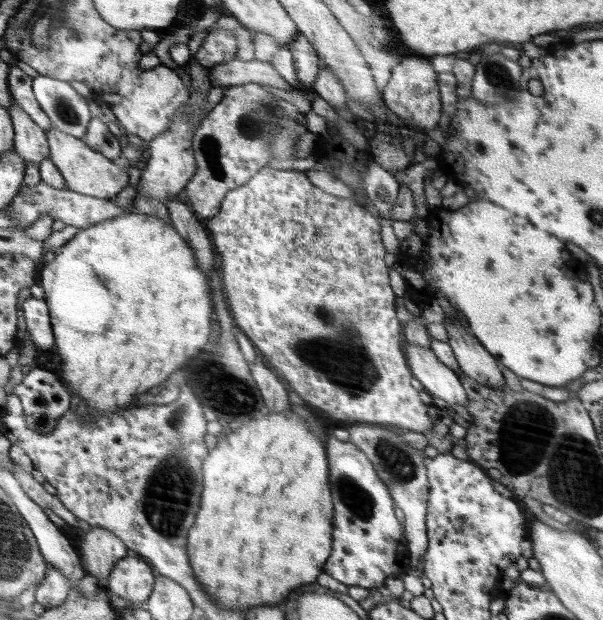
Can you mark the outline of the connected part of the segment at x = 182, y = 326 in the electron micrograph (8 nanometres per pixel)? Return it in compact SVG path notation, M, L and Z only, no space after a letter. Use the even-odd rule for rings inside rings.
M127 212L120 217L94 224L91 228L81 229L73 239L71 238L68 243L56 249L56 254L53 261L42 262L38 283L45 290L44 300L51 312L55 347L61 368L59 378L67 389L80 397L87 409L91 407L91 409L97 409L101 413L115 413L121 409L128 409L133 404L136 405L134 402L136 395L147 394L152 387L162 385L178 367L184 367L209 343L212 317L214 317L212 290L210 290L210 284L206 285L208 283L206 272L203 268L198 269L200 266L198 266L198 256L196 256L195 249L189 245L187 240L184 240L184 237L171 222L146 213Z

